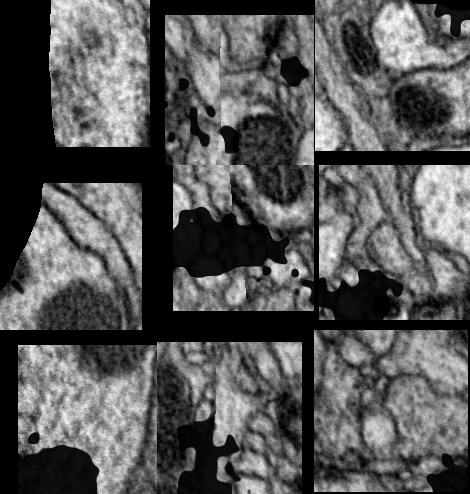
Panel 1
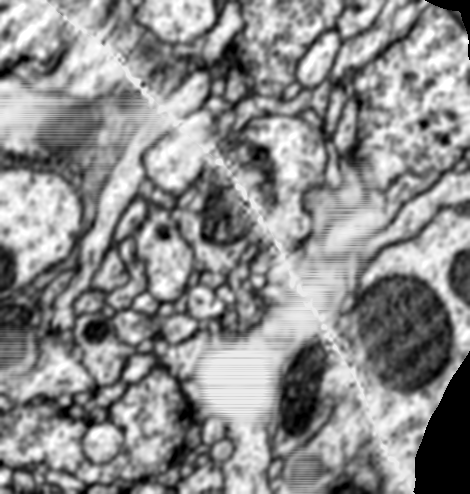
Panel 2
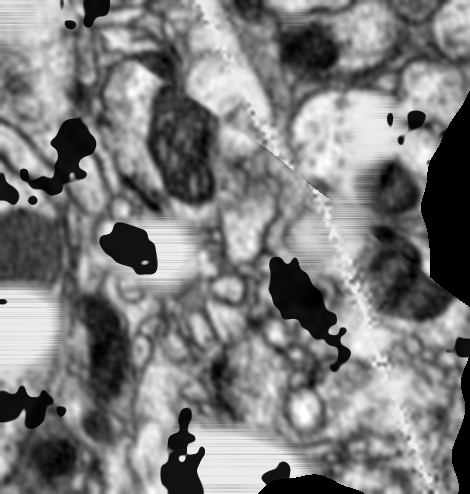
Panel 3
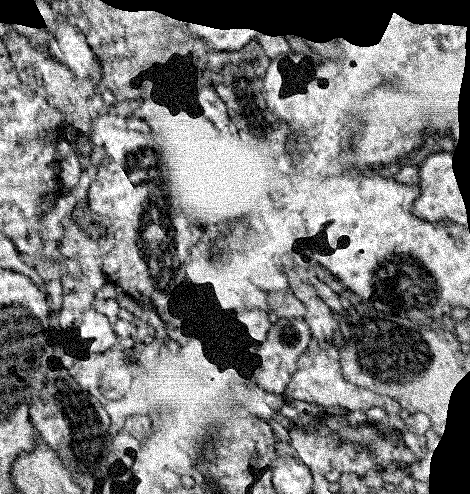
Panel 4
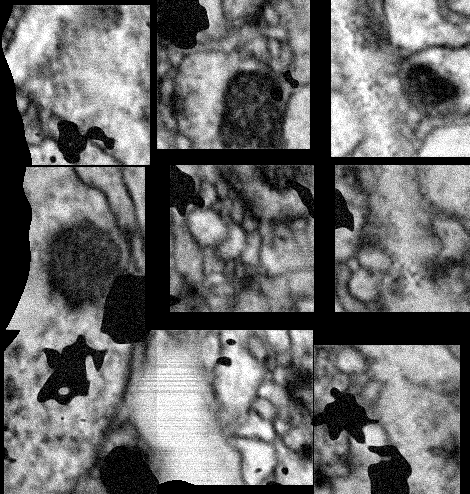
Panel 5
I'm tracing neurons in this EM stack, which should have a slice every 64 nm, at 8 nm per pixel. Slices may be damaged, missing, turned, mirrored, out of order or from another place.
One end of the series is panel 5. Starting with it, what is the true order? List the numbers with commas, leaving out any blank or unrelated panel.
5, 1, 3, 2, 4

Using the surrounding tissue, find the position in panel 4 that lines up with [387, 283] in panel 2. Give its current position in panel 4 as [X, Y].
[20, 314]

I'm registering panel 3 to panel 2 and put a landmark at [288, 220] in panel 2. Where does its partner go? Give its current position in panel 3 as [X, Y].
[136, 157]

